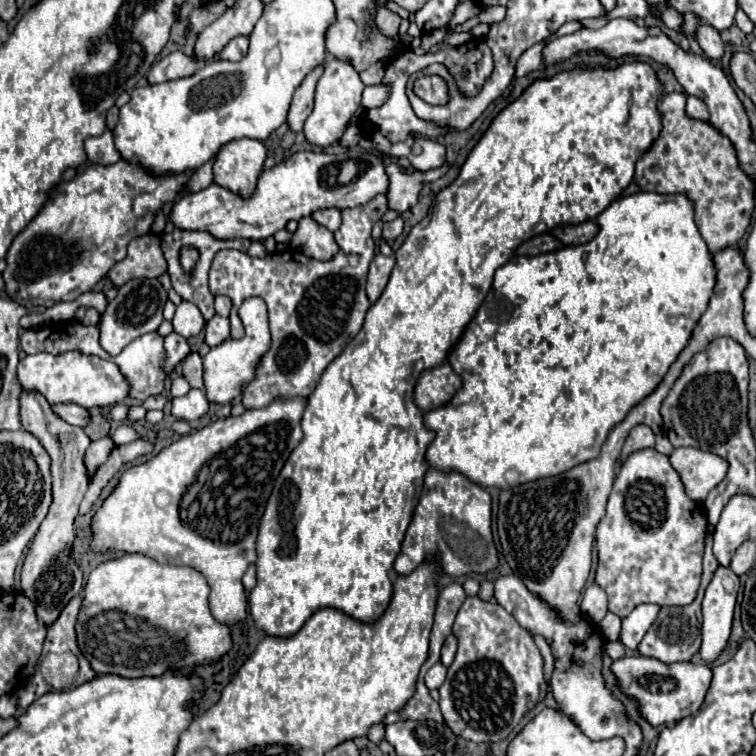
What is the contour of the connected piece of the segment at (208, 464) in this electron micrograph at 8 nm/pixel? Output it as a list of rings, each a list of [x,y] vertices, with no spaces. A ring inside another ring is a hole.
[[[304,397],[292,399],[274,399],[262,409],[246,409],[242,415],[216,419],[210,425],[182,435],[172,445],[164,447],[158,455],[146,463],[134,465],[120,475],[114,491],[104,499],[104,503],[92,515],[88,525],[90,549],[96,553],[106,551],[124,551],[124,553],[142,553],[158,563],[170,565],[188,565],[200,571],[210,585],[210,611],[218,623],[224,625],[242,625],[242,631],[248,631],[246,619],[246,591],[242,585],[242,575],[248,565],[256,561],[256,535],[258,525],[266,507],[266,501],[272,493],[274,481],[280,475],[286,459],[294,447],[302,441],[300,419],[306,407]]]

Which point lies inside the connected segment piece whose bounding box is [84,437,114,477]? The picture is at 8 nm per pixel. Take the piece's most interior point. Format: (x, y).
(97, 453)

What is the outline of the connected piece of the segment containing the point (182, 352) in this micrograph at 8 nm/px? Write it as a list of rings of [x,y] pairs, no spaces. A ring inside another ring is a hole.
[[[170,333],[164,337],[164,373],[170,375],[176,365],[190,353],[190,345],[182,335]]]

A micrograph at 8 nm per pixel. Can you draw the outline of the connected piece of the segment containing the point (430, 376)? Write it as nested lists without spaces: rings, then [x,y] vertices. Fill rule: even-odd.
[[[440,363],[432,369],[424,369],[414,385],[414,403],[420,411],[430,411],[448,403],[454,391],[460,389],[460,377],[452,371],[450,363]]]

